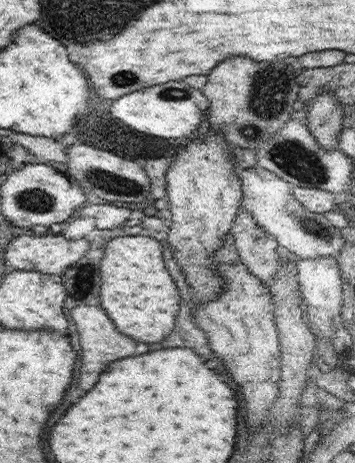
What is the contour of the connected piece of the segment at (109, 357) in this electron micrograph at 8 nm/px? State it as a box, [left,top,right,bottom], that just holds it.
[45,306,135,428]

